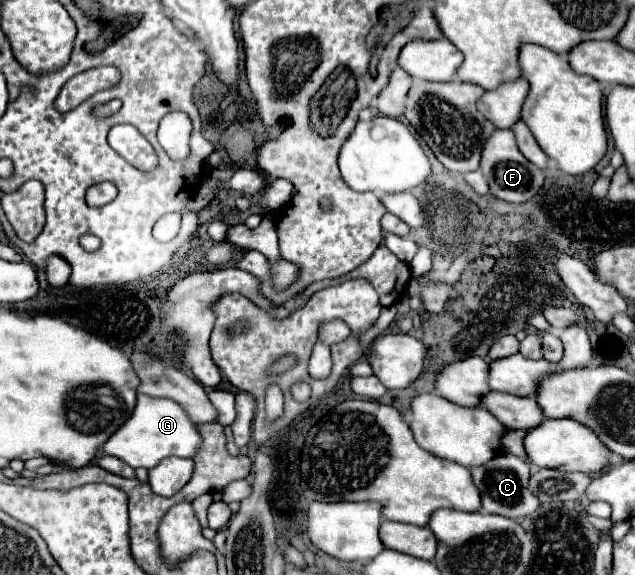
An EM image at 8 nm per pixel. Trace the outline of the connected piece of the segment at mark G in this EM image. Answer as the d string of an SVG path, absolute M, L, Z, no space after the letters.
M139 395L135 413L127 419L127 425L121 425L109 441L103 445L103 453L113 455L117 459L123 459L133 469L145 467L153 469L159 465L165 457L195 457L195 453L201 447L201 435L195 427L195 423L189 419L189 415L183 411L181 405L177 405L171 399L157 399L149 395Z

